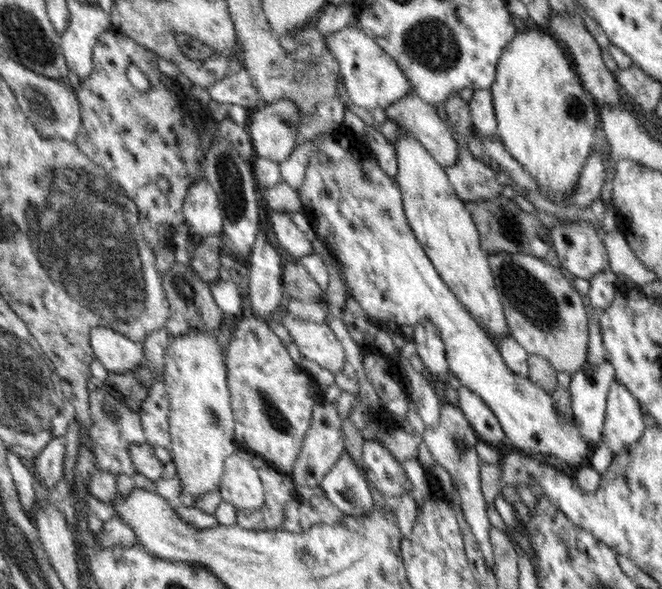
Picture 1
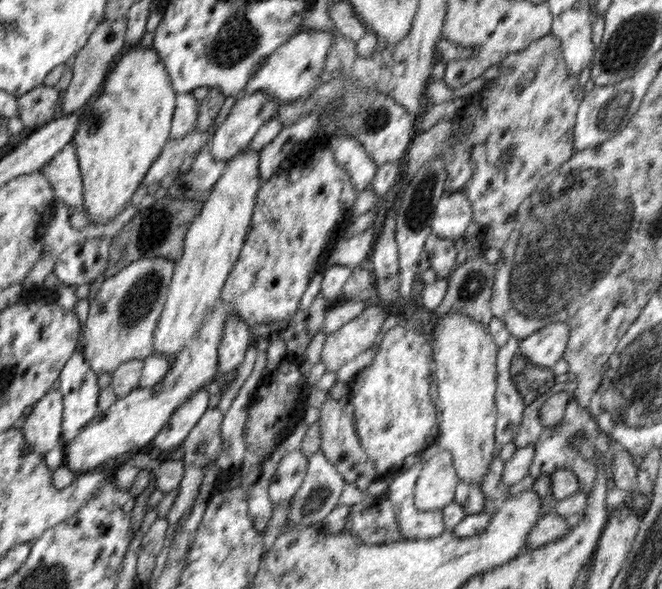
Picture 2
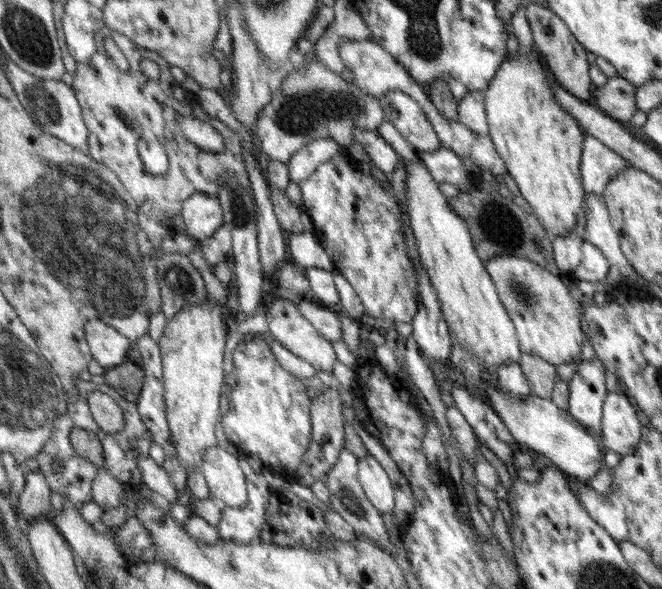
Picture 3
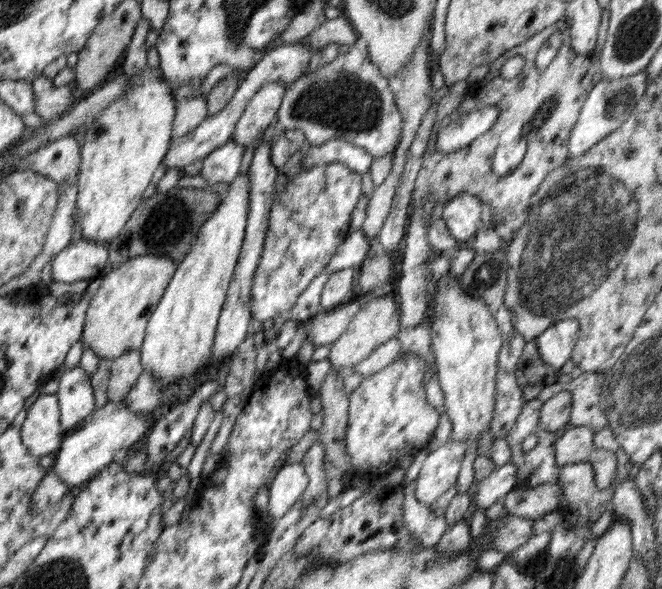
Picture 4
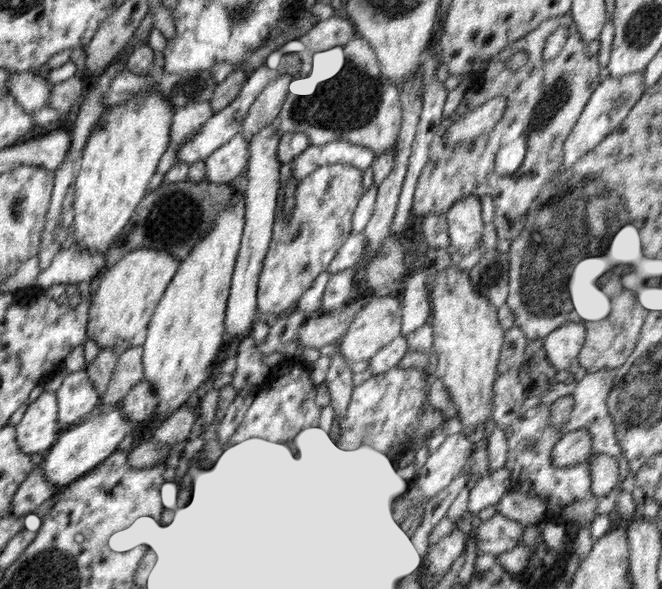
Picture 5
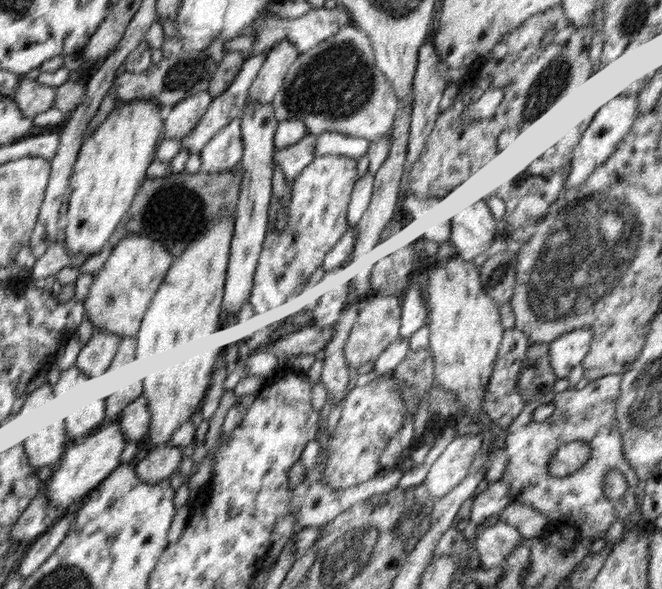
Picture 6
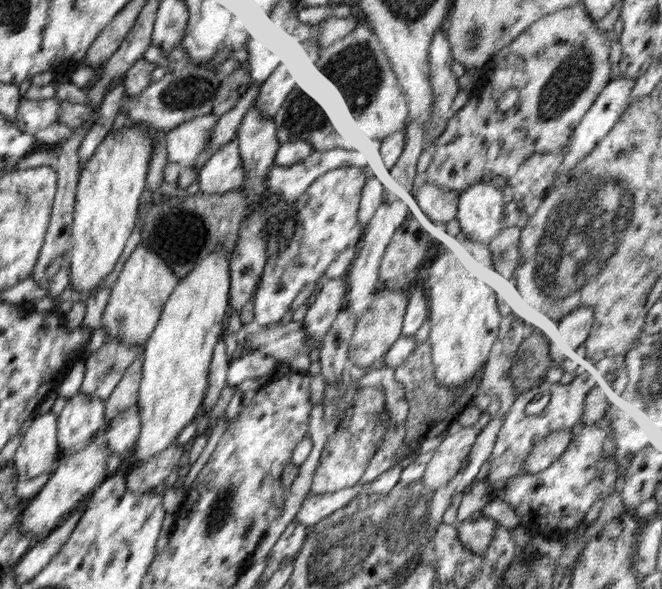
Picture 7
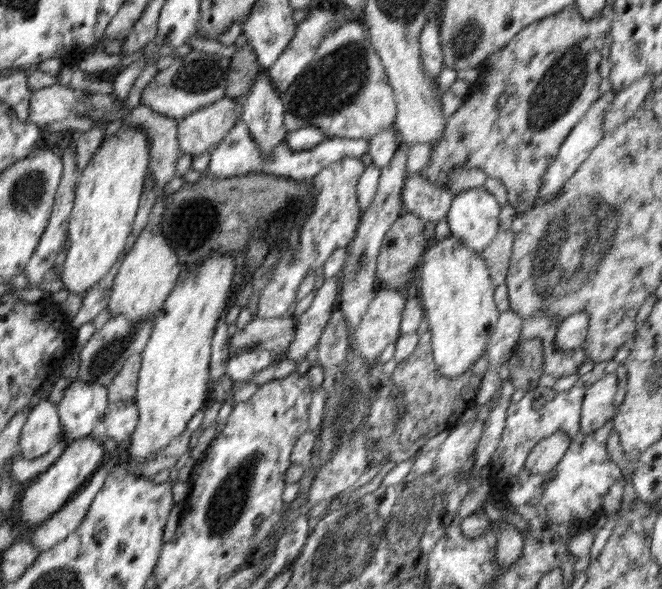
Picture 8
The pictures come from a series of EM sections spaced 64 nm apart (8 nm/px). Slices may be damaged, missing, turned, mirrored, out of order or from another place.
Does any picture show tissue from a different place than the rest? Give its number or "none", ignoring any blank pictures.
none

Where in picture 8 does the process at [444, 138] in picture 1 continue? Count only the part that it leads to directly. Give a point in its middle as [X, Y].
[319, 24]

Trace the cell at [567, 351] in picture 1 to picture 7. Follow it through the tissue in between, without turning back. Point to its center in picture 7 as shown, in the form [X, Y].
[136, 301]

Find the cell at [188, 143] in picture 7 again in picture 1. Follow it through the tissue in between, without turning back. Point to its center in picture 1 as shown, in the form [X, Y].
[482, 115]

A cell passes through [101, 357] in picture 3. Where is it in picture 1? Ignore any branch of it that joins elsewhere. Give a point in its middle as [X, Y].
[118, 355]

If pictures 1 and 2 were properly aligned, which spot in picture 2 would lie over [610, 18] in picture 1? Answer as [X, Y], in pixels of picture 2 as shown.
[64, 36]

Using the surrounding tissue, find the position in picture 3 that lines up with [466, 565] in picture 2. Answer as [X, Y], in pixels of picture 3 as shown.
[201, 565]

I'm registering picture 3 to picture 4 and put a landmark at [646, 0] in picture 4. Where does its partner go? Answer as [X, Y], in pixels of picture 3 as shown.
[15, 0]

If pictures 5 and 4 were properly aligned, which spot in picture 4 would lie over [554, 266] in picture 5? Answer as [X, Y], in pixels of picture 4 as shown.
[556, 260]

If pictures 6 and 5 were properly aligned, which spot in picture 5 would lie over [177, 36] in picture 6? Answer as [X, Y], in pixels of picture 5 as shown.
[183, 45]

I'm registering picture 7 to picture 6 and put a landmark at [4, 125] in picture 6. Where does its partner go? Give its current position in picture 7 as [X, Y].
[2, 140]

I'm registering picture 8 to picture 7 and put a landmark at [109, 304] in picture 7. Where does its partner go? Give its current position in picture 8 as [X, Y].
[107, 295]

